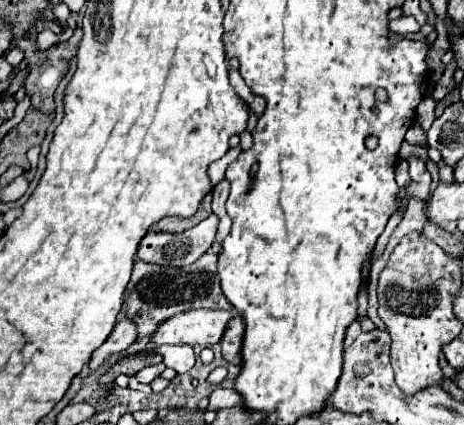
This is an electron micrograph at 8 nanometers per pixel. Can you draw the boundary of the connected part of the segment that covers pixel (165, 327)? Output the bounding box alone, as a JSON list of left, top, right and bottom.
[151,310,231,346]

